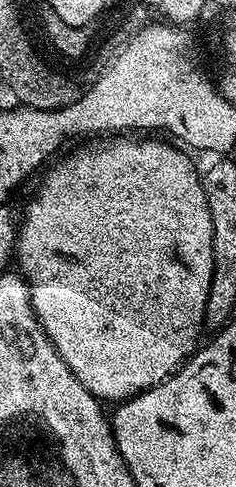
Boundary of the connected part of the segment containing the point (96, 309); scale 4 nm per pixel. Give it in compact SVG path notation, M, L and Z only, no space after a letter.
M106 137L101 141L87 142L90 143L87 147L72 152L63 163L55 162L49 168L51 171L47 173L42 188L35 193L34 200L20 211L16 267L30 287L32 309L76 381L80 381L88 393L107 404L110 402L110 405L139 395L173 375L194 354L200 343L198 334L204 331L208 285L212 285L212 213L208 213L199 168L194 168L185 150L169 147L158 139L161 138Z

